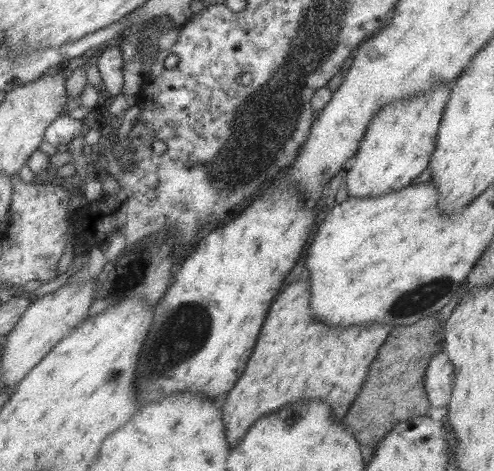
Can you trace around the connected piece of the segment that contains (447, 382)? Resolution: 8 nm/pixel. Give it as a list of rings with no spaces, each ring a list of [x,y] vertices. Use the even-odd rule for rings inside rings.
[[[443,350],[429,359],[423,386],[428,404],[433,408],[447,408],[453,388],[453,369],[454,366]]]

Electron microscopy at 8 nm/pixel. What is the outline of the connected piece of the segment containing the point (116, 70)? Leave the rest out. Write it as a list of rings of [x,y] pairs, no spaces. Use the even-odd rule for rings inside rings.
[[[119,43],[105,48],[96,58],[103,89],[113,96],[121,93],[123,84],[123,59]]]

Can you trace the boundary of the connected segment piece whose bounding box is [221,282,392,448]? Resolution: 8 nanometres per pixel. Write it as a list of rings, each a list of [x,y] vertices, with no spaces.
[[[293,282],[285,286],[279,300],[275,298],[269,306],[245,372],[229,390],[221,408],[229,448],[239,444],[241,436],[245,436],[247,428],[257,418],[283,408],[283,404],[321,400],[331,408],[333,420],[341,420],[365,383],[369,363],[377,355],[391,328],[389,324],[367,322],[355,328],[329,330],[315,322],[309,312],[307,282]]]

